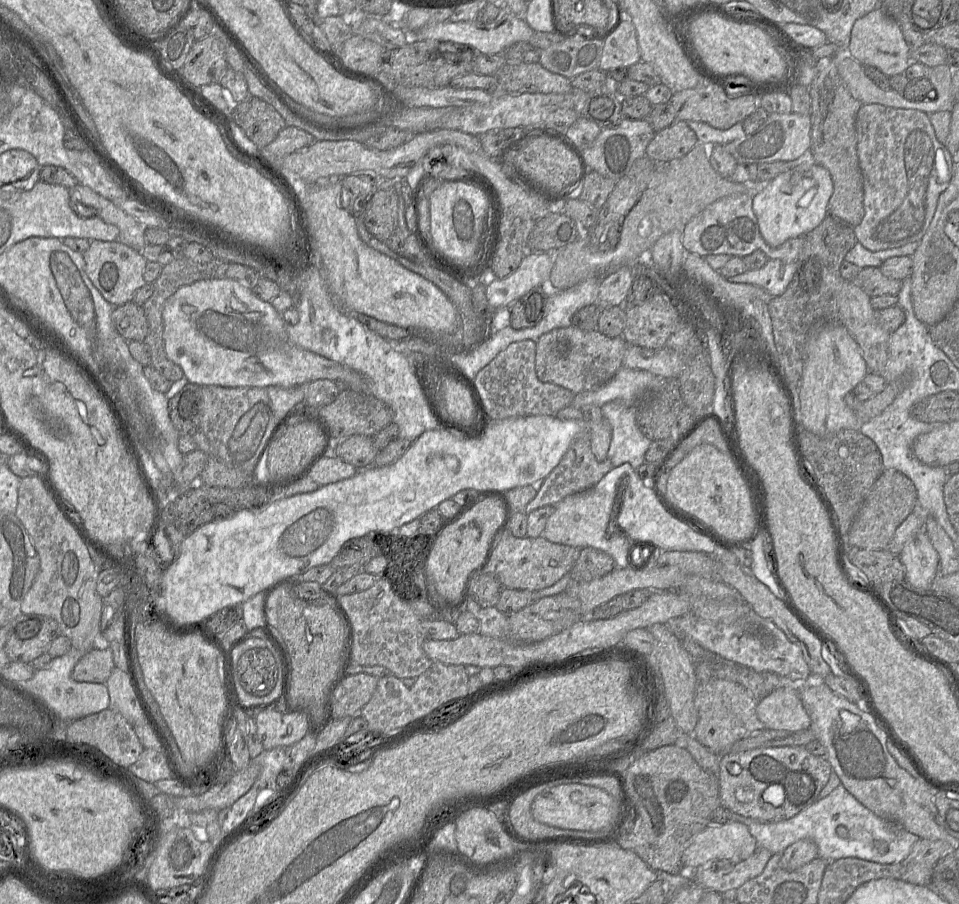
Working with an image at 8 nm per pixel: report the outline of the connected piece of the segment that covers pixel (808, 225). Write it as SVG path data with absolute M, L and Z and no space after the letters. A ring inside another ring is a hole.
M818 163L799 165L776 176L752 199L753 210L765 242L771 247L779 247L788 239L803 237L819 226L829 215L828 203L833 190L829 171Z

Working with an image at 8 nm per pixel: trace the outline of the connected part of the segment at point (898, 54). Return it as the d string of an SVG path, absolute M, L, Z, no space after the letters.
M875 9L855 21L851 30L849 51L860 64L874 66L889 77L903 74L910 65L910 49L899 24L880 9Z

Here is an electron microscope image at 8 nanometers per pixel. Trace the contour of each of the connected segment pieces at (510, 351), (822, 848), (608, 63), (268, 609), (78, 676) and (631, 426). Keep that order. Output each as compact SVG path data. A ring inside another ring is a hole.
M532 340L511 343L474 378L484 408L492 420L556 416L560 410L572 403L574 394L570 390L538 379L535 372L535 353L536 342Z
M841 784L827 797L818 800L787 820L764 822L734 812L733 818L749 828L758 847L766 848L772 854L782 854L791 844L809 839L817 845L818 857L827 863L848 857L880 864L899 863L908 857L918 839L916 835L909 833L900 825L877 816Z
M625 18L617 30L604 40L598 69L608 71L628 68L641 60L637 35L632 21Z
M280 586L266 594L265 617L267 626L284 646L290 661L289 700L296 711L305 713L311 723L311 729L320 729L330 719L330 693L346 674L351 665L352 640L346 623L328 603L308 603L294 595L294 588Z
M98 644L74 666L71 677L77 682L106 683L115 663L108 644Z
M608 402L601 407L601 412L611 427L607 458L613 467L629 463L637 470L645 463L645 453L652 441L638 428L635 406Z

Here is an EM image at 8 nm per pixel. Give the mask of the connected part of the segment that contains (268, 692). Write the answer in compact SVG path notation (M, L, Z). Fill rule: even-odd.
M250 638L232 651L234 683L239 701L249 708L277 706L283 697L285 665L279 651L261 638Z

